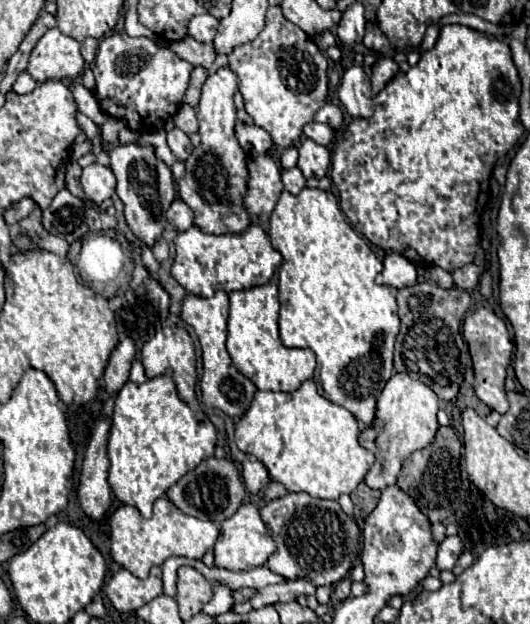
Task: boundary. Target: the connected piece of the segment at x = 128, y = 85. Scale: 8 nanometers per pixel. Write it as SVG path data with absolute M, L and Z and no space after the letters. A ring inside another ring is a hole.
M125 32L105 36L95 58L95 98L99 106L115 118L127 120L135 132L155 132L173 116L173 108L183 104L189 90L193 66L173 54L173 50L157 46L149 38L131 38ZM137 114L141 122L137 122Z

